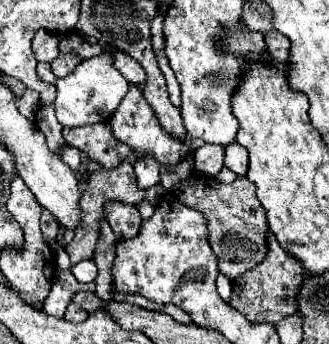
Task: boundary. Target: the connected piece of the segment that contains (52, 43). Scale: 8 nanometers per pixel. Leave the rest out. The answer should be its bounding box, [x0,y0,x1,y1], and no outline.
[33,30,59,62]

